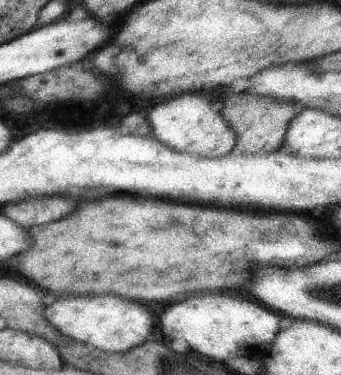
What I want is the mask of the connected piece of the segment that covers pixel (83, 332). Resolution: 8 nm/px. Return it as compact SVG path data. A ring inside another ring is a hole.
M112 295L62 296L43 307L44 319L62 335L105 352L124 353L148 341L152 331L150 304Z

